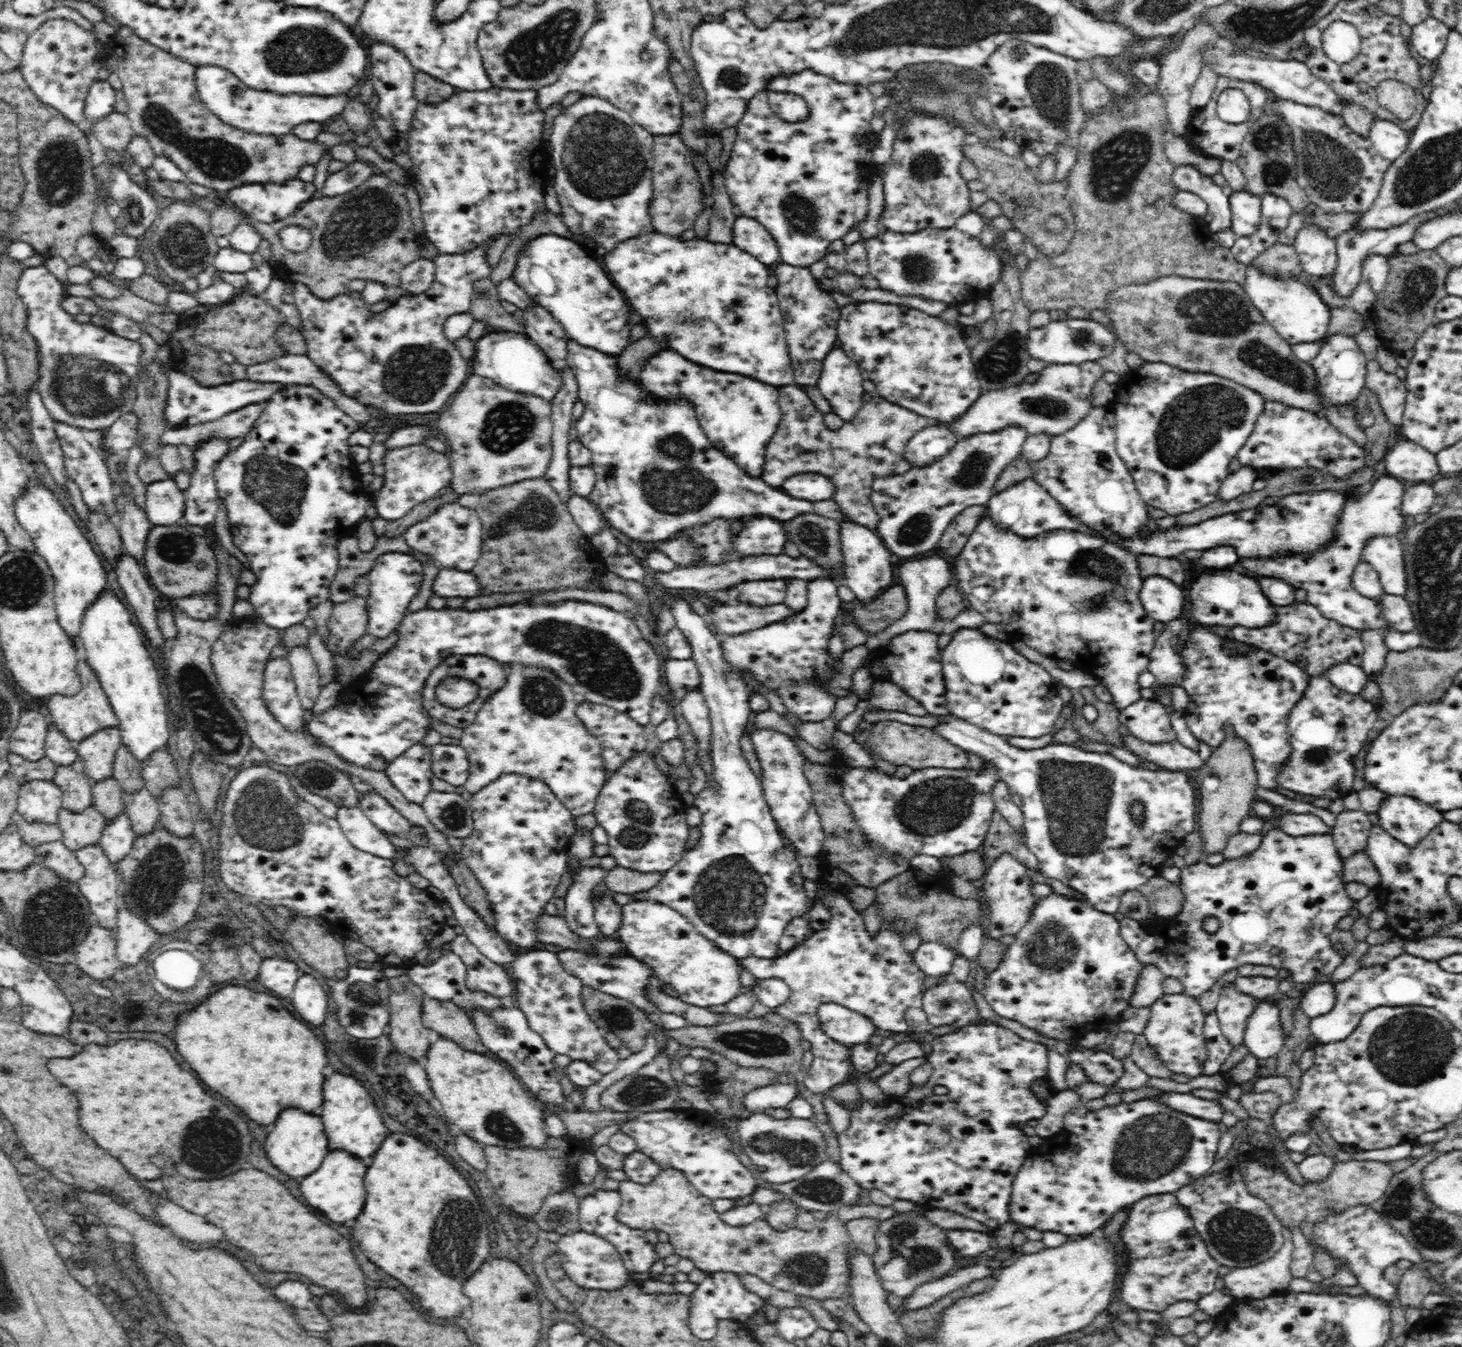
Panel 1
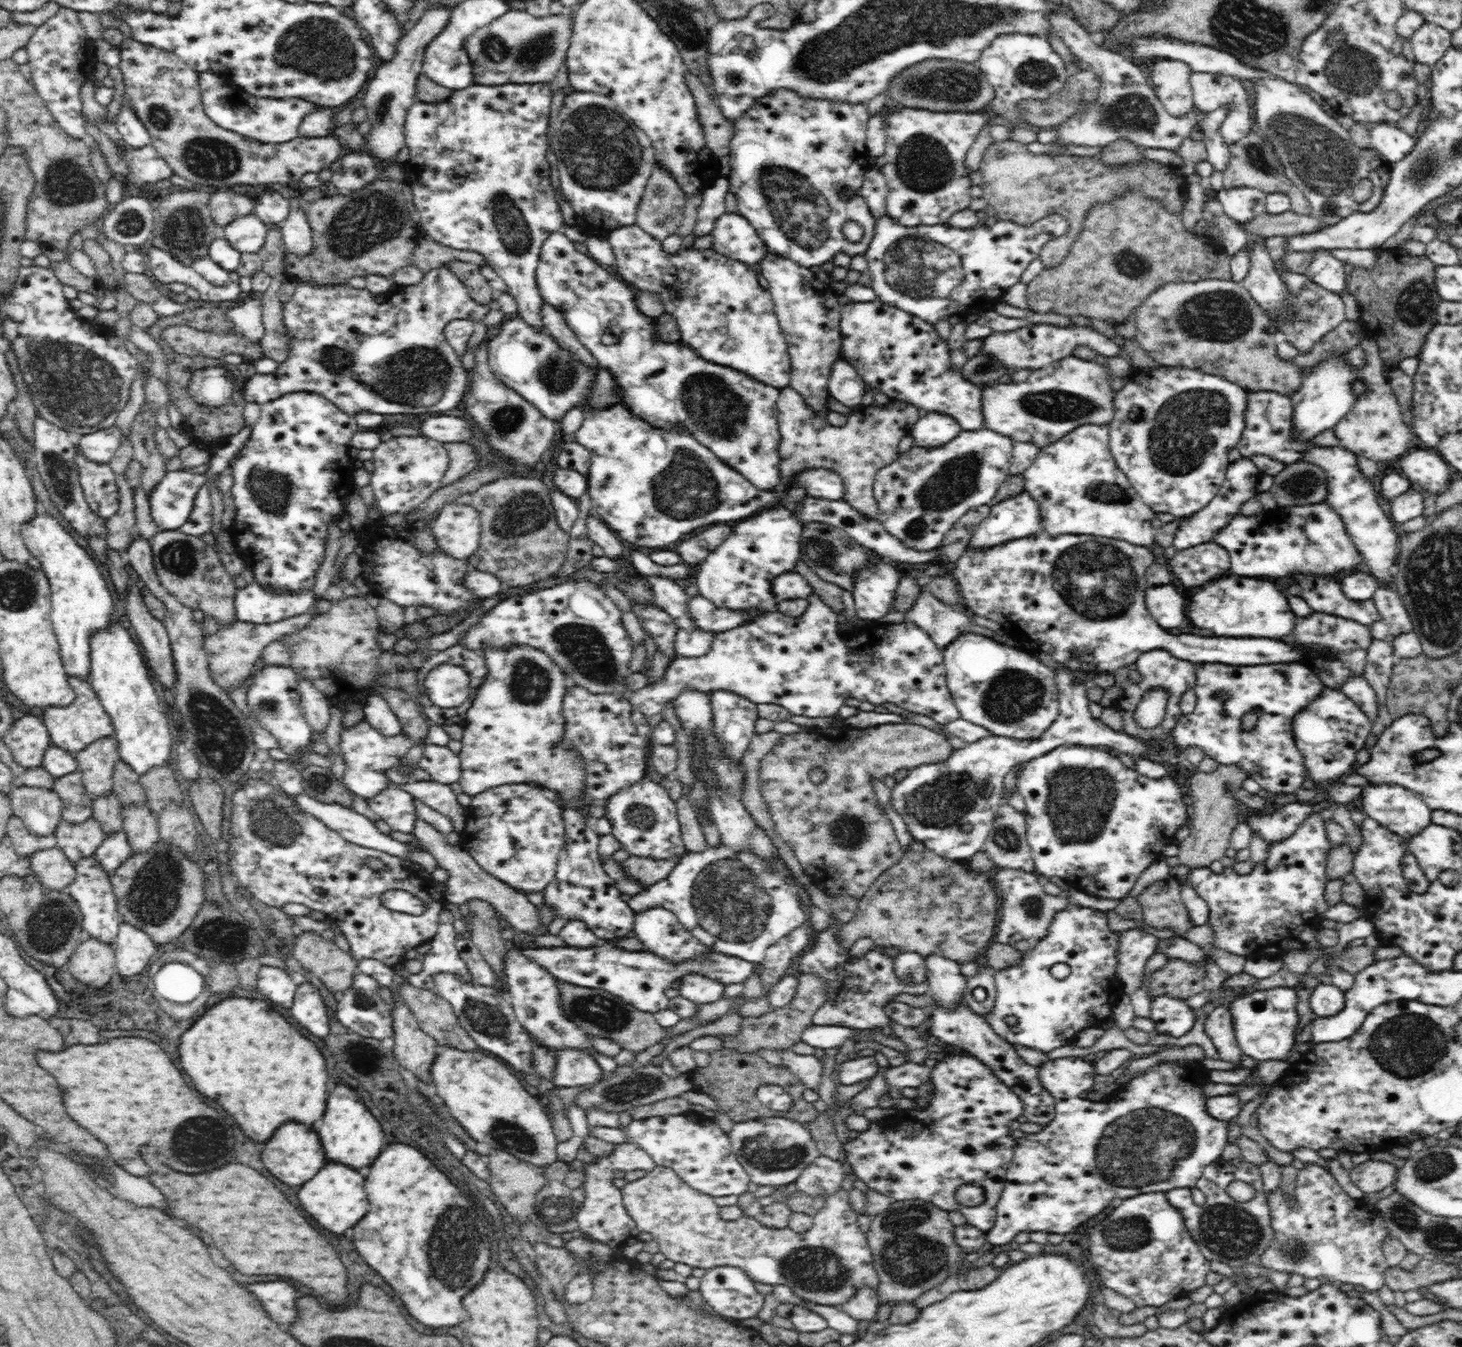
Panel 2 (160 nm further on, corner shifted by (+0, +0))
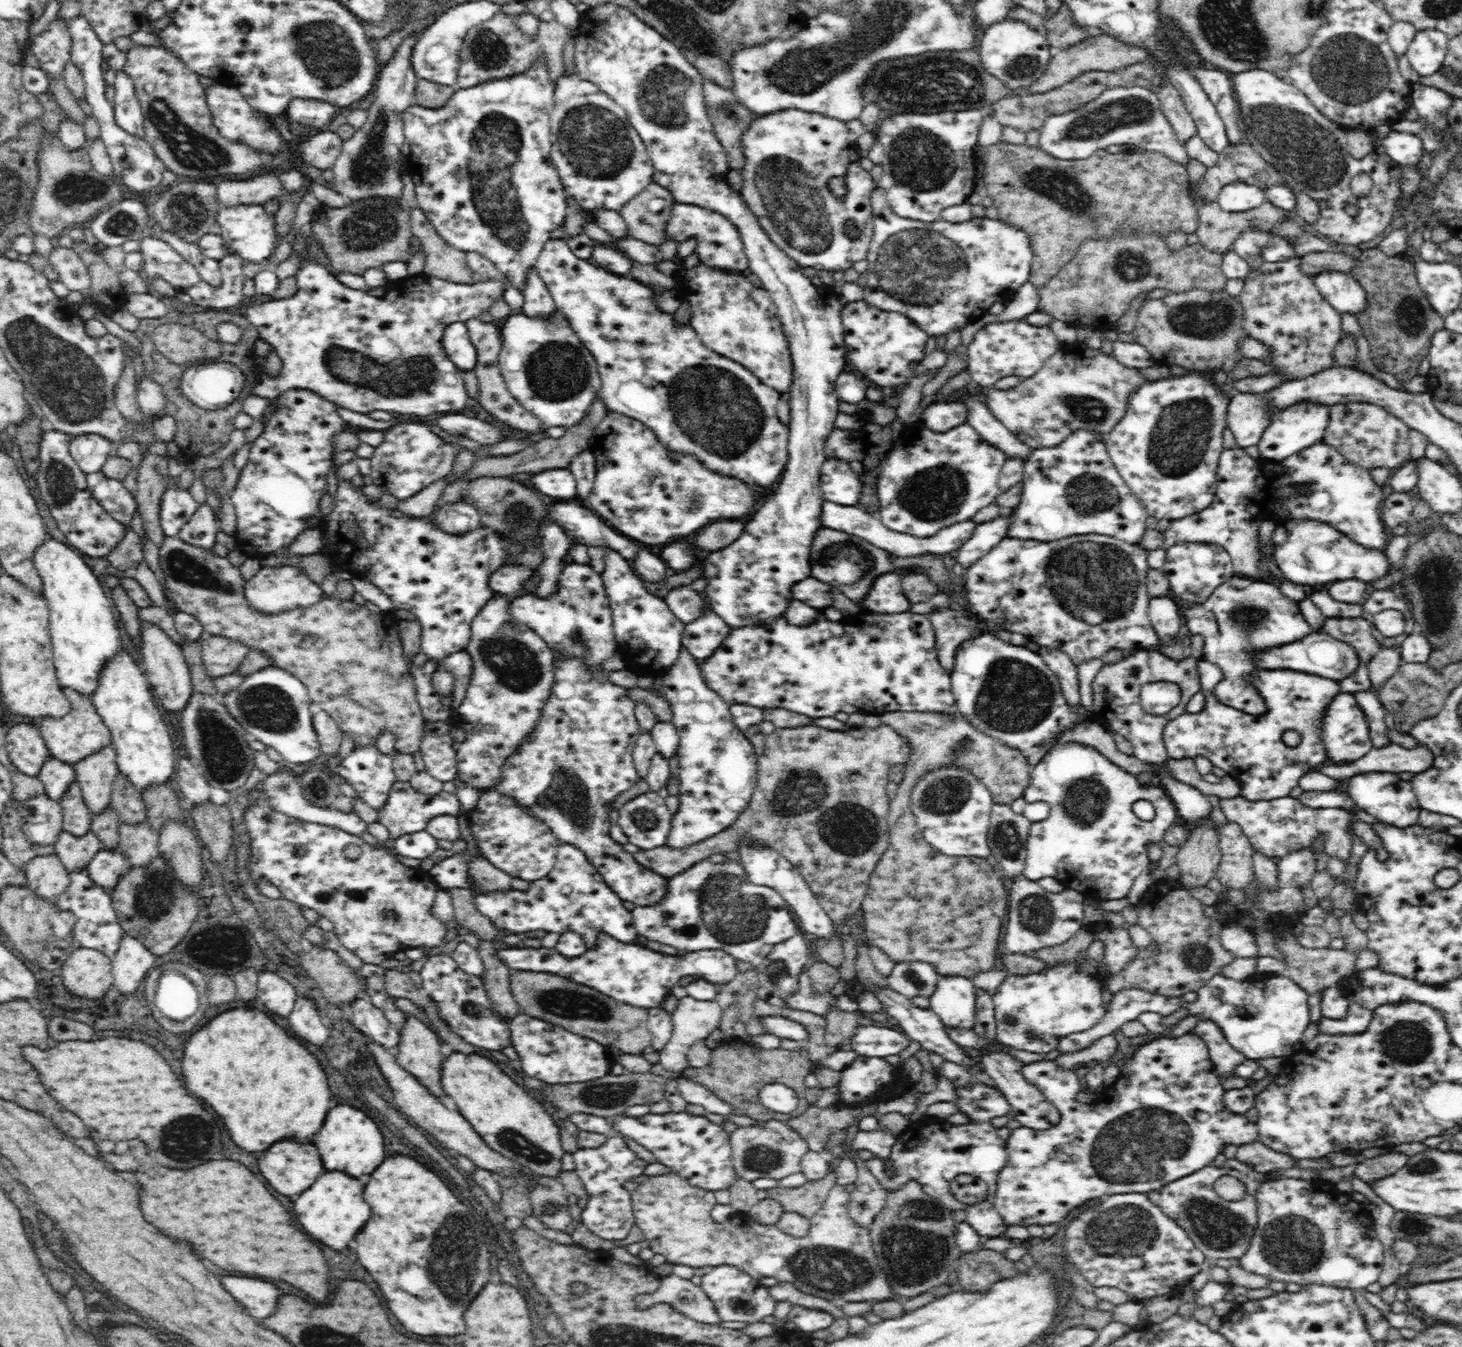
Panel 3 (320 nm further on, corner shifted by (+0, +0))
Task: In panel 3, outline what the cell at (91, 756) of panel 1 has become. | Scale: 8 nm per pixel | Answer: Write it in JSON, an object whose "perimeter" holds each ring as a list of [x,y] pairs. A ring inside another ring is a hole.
{"perimeter":[[[112,744],[73,764],[75,780],[92,814],[100,814],[111,803],[112,783],[119,773],[117,754]]]}

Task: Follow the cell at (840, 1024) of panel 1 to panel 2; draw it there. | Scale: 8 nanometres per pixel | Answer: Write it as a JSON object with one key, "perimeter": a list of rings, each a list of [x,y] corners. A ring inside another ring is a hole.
{"perimeter":[[[812,1023],[801,1032],[801,1041],[815,1049],[841,1047],[846,1040],[854,1036],[856,1028],[846,1028],[837,1024],[815,1025]]]}

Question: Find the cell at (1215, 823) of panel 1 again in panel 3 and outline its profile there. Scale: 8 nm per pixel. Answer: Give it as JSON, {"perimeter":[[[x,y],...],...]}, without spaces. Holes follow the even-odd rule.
{"perimeter":[[[1216,825],[1195,826],[1175,856],[1180,878],[1177,885],[1184,889],[1206,886],[1215,876],[1221,861]]]}

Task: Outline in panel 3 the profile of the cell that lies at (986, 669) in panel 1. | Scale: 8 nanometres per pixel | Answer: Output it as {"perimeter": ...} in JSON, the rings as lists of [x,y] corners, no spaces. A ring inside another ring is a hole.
{"perimeter":[[[983,633],[960,644],[951,672],[951,692],[955,705],[967,722],[979,732],[994,737],[1004,745],[1028,752],[1033,747],[1044,745],[1050,738],[1066,731],[1075,723],[1087,721],[1088,712],[1084,707],[1070,707],[1062,695],[1059,679],[1044,663],[1038,652],[1028,650],[1025,645],[1012,645],[996,635]]]}

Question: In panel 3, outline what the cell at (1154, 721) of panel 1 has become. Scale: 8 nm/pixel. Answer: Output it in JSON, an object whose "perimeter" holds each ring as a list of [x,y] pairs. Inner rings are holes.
{"perimeter":[[[1148,683],[1141,687],[1143,711],[1153,717],[1163,717],[1164,714],[1176,708],[1181,701],[1180,688],[1173,683]]]}

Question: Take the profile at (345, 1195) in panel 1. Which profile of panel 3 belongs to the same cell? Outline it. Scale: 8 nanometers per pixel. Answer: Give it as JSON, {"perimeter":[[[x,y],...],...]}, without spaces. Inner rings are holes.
{"perimeter":[[[329,1172],[320,1176],[316,1184],[298,1196],[294,1202],[294,1216],[304,1226],[304,1230],[320,1240],[322,1244],[330,1246],[332,1250],[344,1250],[348,1242],[356,1238],[356,1234],[364,1228],[364,1224],[370,1220],[370,1206],[364,1202],[364,1186],[368,1184],[368,1176],[352,1178],[344,1172]]]}

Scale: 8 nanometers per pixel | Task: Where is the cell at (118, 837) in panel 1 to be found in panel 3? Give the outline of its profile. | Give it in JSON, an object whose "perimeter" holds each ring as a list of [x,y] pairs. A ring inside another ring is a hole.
{"perimeter":[[[103,848],[94,855],[86,869],[96,886],[101,886],[110,892],[131,867],[128,859],[117,849]]]}

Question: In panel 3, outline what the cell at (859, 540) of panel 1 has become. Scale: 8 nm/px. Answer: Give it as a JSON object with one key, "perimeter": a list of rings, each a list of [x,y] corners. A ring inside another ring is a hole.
{"perimeter":[[[893,571],[882,574],[872,582],[866,598],[858,602],[859,610],[878,613],[901,613],[910,611],[910,601],[904,595],[902,576]]]}

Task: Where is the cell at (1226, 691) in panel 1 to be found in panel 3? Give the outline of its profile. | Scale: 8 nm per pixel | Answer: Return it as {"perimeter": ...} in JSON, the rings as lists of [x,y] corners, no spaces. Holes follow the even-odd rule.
{"perimeter":[[[1205,659],[1199,661],[1198,672],[1201,681],[1201,694],[1206,698],[1205,708],[1197,714],[1186,713],[1170,720],[1164,728],[1163,741],[1169,758],[1194,758],[1203,756],[1212,762],[1213,766],[1221,768],[1226,775],[1237,780],[1241,786],[1240,796],[1248,801],[1276,800],[1286,798],[1291,790],[1298,786],[1298,779],[1310,771],[1317,770],[1326,760],[1326,749],[1322,743],[1323,717],[1328,706],[1341,694],[1338,681],[1326,679],[1320,676],[1310,675],[1294,670],[1266,670],[1256,668],[1251,675],[1252,685],[1262,696],[1266,703],[1267,712],[1262,715],[1250,715],[1232,709],[1217,700],[1213,693],[1216,686],[1222,681],[1222,670]],[[1288,730],[1294,730],[1301,736],[1300,743],[1290,747],[1282,741],[1283,734]]]}

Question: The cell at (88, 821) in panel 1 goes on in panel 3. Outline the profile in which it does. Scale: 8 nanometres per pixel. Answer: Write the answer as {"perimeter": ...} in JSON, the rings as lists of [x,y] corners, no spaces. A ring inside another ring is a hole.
{"perimeter":[[[63,830],[53,844],[55,855],[70,873],[87,868],[94,855],[103,849],[103,844],[92,830],[84,836],[74,836]]]}

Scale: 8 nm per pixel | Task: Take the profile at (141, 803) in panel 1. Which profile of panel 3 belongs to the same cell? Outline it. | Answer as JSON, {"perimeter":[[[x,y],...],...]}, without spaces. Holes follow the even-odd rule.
{"perimeter":[[[148,820],[140,824],[120,823],[120,842],[117,851],[121,852],[130,862],[131,866],[148,866],[159,854],[159,833],[156,832]]]}

